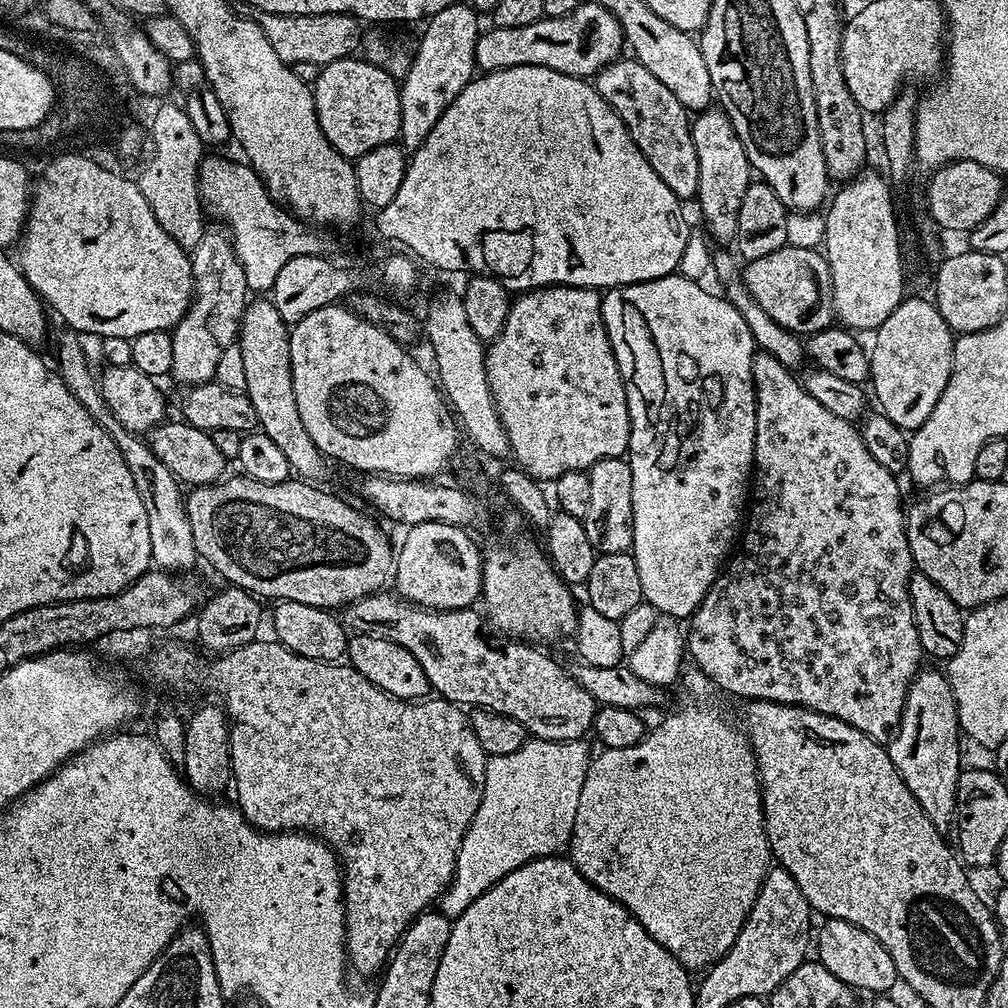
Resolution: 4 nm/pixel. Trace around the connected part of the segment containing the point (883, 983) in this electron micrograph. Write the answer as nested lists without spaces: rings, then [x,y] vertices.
[[[845,920],[823,921],[824,925],[819,925],[818,935],[814,940],[814,952],[818,955],[818,963],[826,966],[834,978],[838,978],[844,984],[848,984],[853,990],[864,992],[876,992],[872,994],[888,994],[895,984],[898,984],[894,958],[886,954],[886,946],[878,942],[866,930],[854,926]]]

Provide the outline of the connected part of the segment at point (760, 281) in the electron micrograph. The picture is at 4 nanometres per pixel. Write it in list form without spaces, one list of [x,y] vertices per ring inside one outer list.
[[[788,244],[764,258],[747,261],[742,279],[754,302],[788,332],[811,334],[833,327],[832,275],[823,251]]]

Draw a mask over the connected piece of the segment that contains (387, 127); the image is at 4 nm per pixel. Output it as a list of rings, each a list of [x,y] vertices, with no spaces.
[[[347,58],[323,65],[315,84],[311,85],[316,103],[316,117],[322,126],[322,134],[338,154],[355,158],[370,154],[374,146],[391,144],[399,137],[402,122],[402,102],[397,77],[391,76],[383,66],[372,64],[367,58]]]

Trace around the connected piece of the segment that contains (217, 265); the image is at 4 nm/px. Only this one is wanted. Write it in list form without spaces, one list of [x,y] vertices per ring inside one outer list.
[[[206,230],[198,243],[191,245],[192,305],[171,329],[174,342],[174,366],[171,379],[183,386],[207,384],[215,381],[218,364],[226,349],[237,343],[240,335],[240,319],[250,300],[250,289],[242,262],[236,257],[232,237],[227,231]]]

